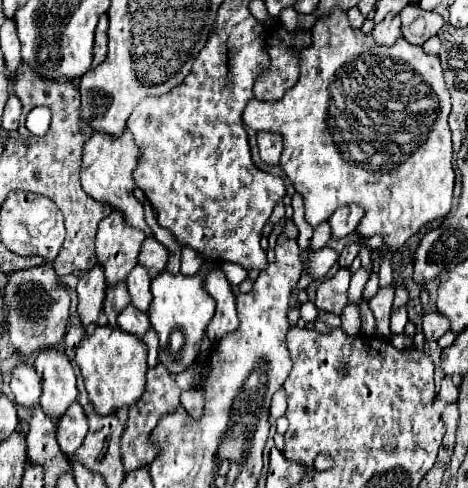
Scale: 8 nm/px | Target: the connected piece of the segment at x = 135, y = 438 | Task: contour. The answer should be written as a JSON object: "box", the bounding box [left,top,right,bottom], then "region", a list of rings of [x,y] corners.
{"box":[121,364,181,472],"region":[[[157,364],[155,368],[149,368],[147,370],[145,392],[129,408],[129,420],[125,424],[125,432],[123,432],[123,438],[121,438],[121,454],[123,454],[125,472],[137,470],[137,468],[149,464],[151,460],[155,460],[155,456],[159,454],[159,448],[155,444],[151,444],[151,432],[155,430],[161,416],[173,414],[175,408],[179,408],[179,406],[181,406],[181,388],[177,386],[175,378],[163,368],[163,364]]]}

